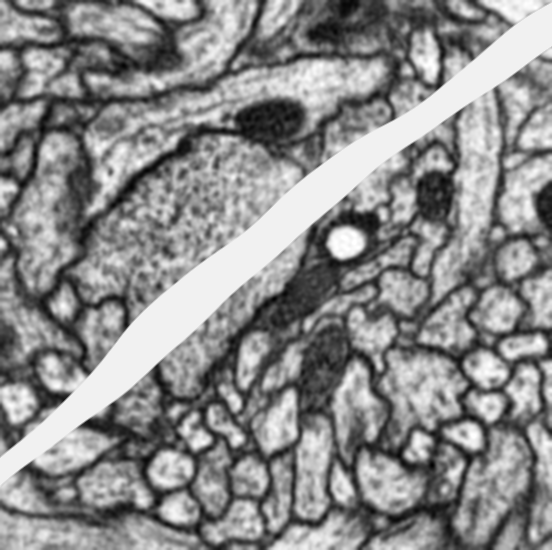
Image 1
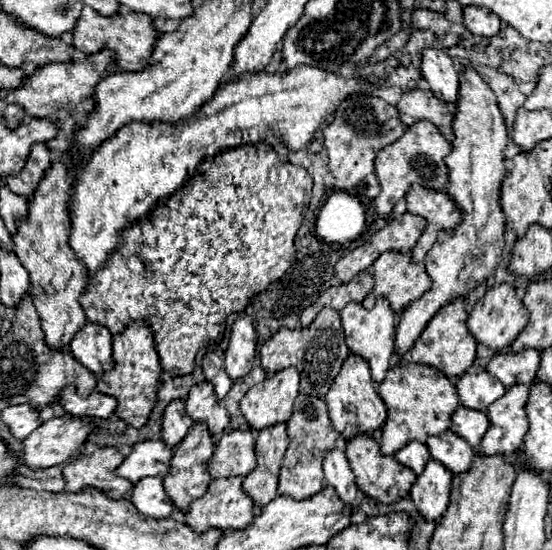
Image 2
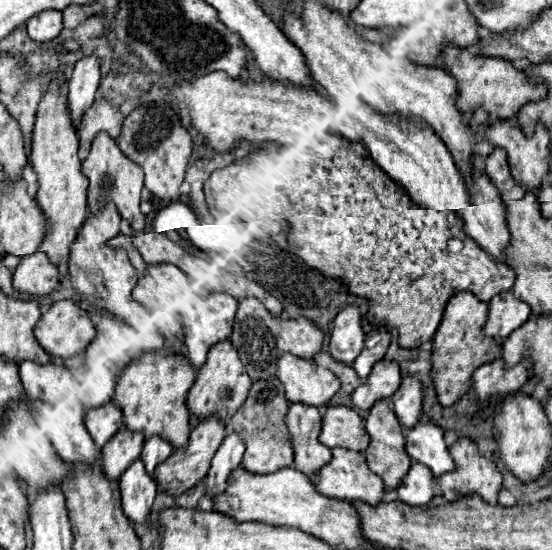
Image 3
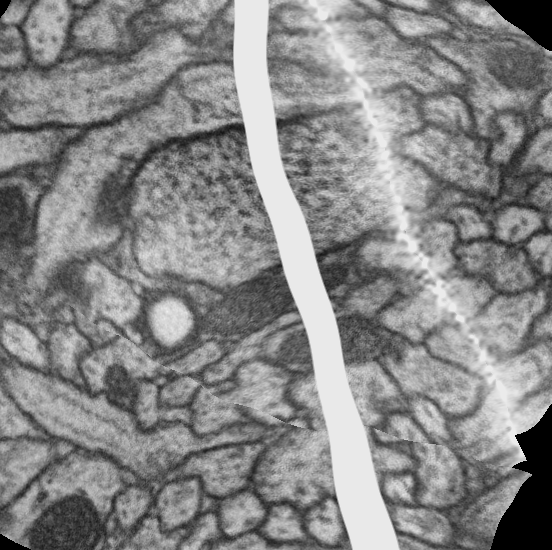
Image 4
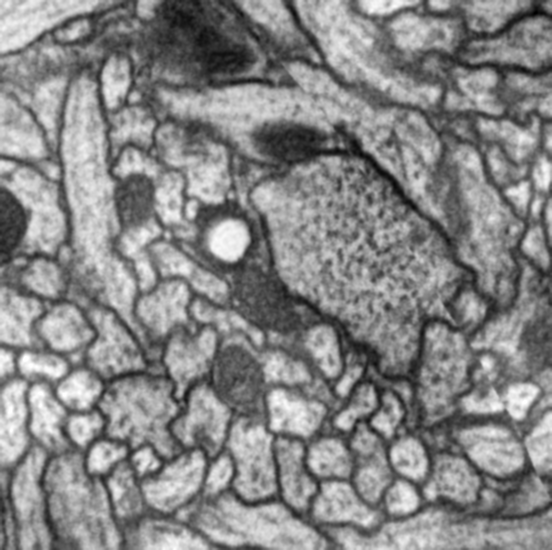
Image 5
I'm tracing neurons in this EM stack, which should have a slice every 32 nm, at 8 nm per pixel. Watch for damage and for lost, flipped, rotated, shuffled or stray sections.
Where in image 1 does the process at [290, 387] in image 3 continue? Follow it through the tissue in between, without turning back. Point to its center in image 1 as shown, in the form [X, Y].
[281, 423]

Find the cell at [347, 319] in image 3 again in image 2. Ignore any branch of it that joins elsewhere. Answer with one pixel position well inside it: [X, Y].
[240, 352]

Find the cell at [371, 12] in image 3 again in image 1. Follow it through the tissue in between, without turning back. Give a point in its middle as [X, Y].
[168, 1]

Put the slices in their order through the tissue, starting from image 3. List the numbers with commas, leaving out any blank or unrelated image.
3, 2, 4, 5, 1

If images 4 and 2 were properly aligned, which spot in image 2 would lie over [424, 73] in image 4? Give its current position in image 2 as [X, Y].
[60, 308]

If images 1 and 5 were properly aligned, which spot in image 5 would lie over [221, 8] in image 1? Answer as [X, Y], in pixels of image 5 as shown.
[332, 0]

